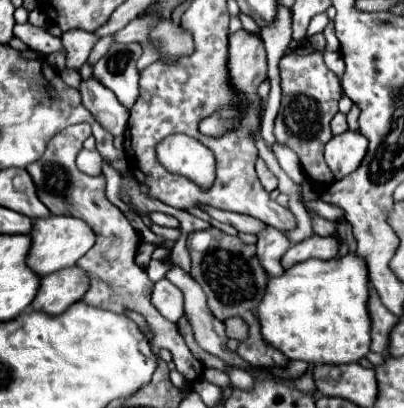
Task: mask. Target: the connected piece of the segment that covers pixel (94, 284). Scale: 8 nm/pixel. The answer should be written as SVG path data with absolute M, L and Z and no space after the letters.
M73 124L65 128L63 132L55 134L45 150L45 154L33 162L27 172L31 174L39 200L51 210L51 214L63 214L63 216L73 216L89 224L89 228L95 232L97 242L95 246L77 262L81 270L91 278L89 290L81 298L81 302L89 306L97 306L103 310L111 310L115 314L125 314L125 312L137 312L145 318L153 338L151 346L153 348L167 348L173 354L173 362L181 374L189 380L189 384L203 374L203 364L191 354L187 348L183 336L177 330L177 324L161 318L161 314L151 306L151 290L153 282L149 280L145 268L137 266L135 254L141 244L139 234L131 226L131 222L125 218L125 214L107 200L105 196L105 174L99 176L87 176L75 166L75 158L79 150L83 148L83 140L91 136L91 126L89 124Z

